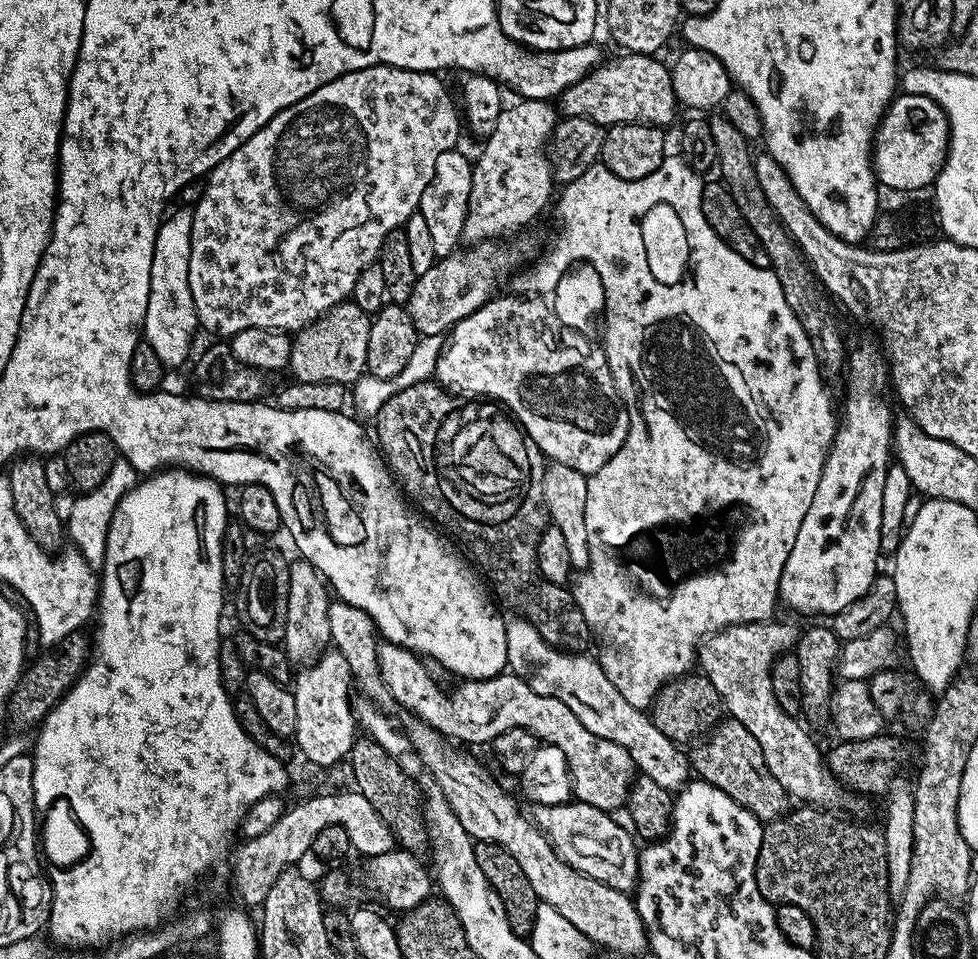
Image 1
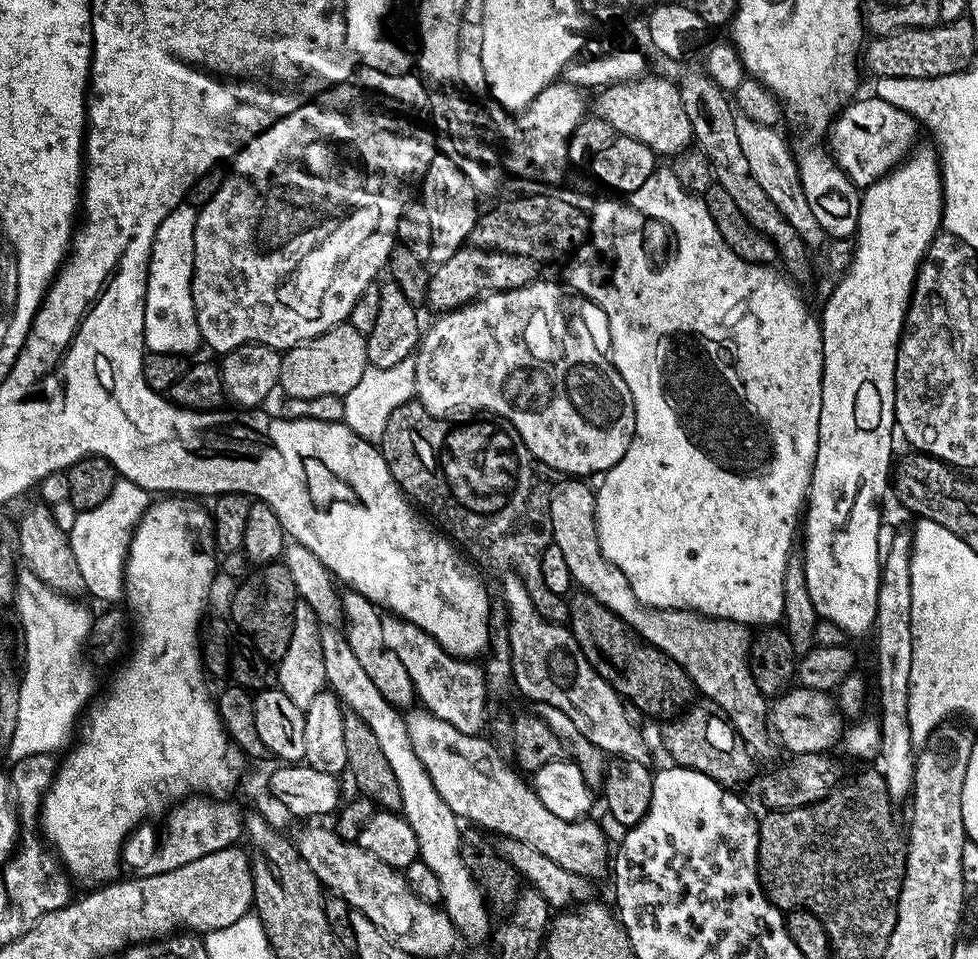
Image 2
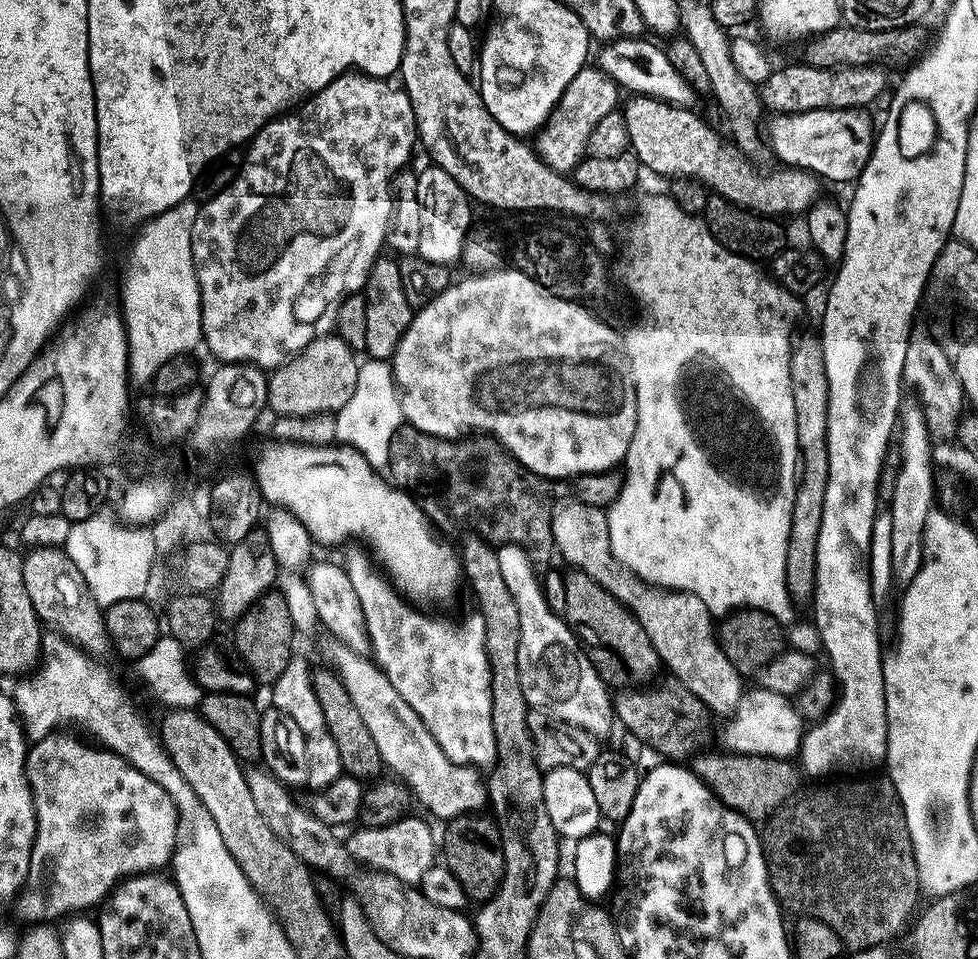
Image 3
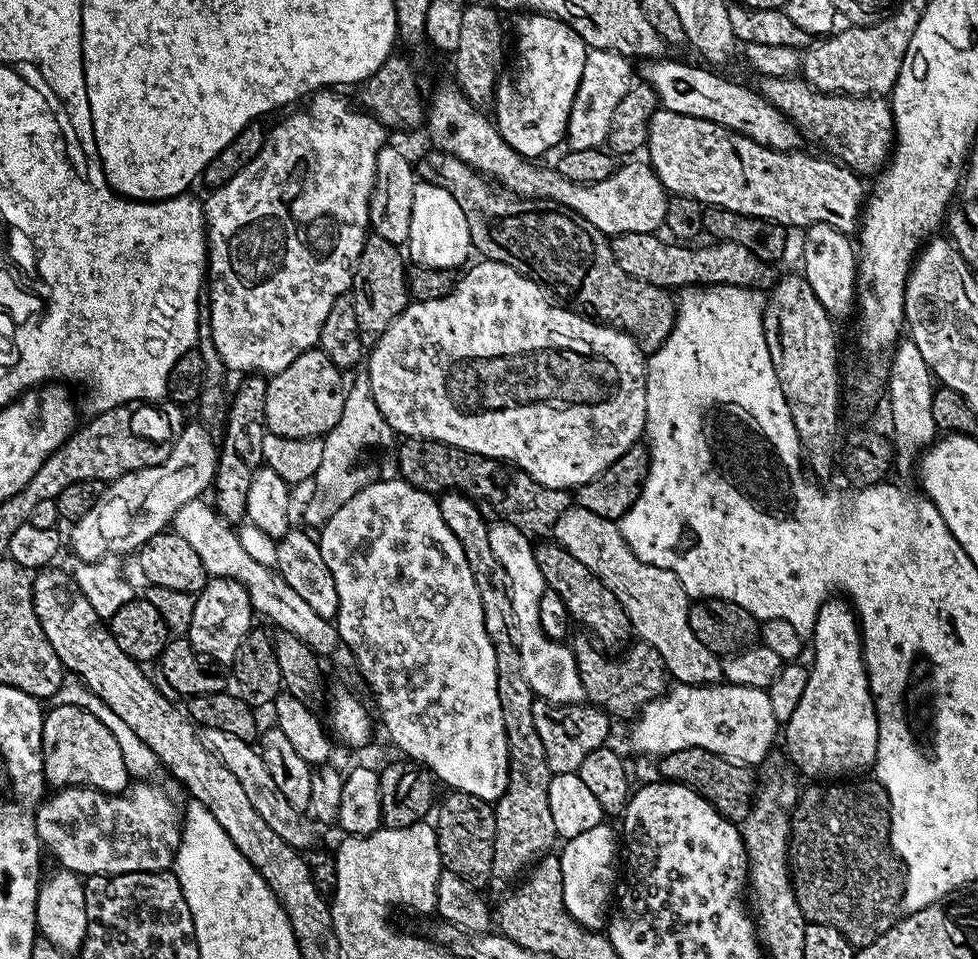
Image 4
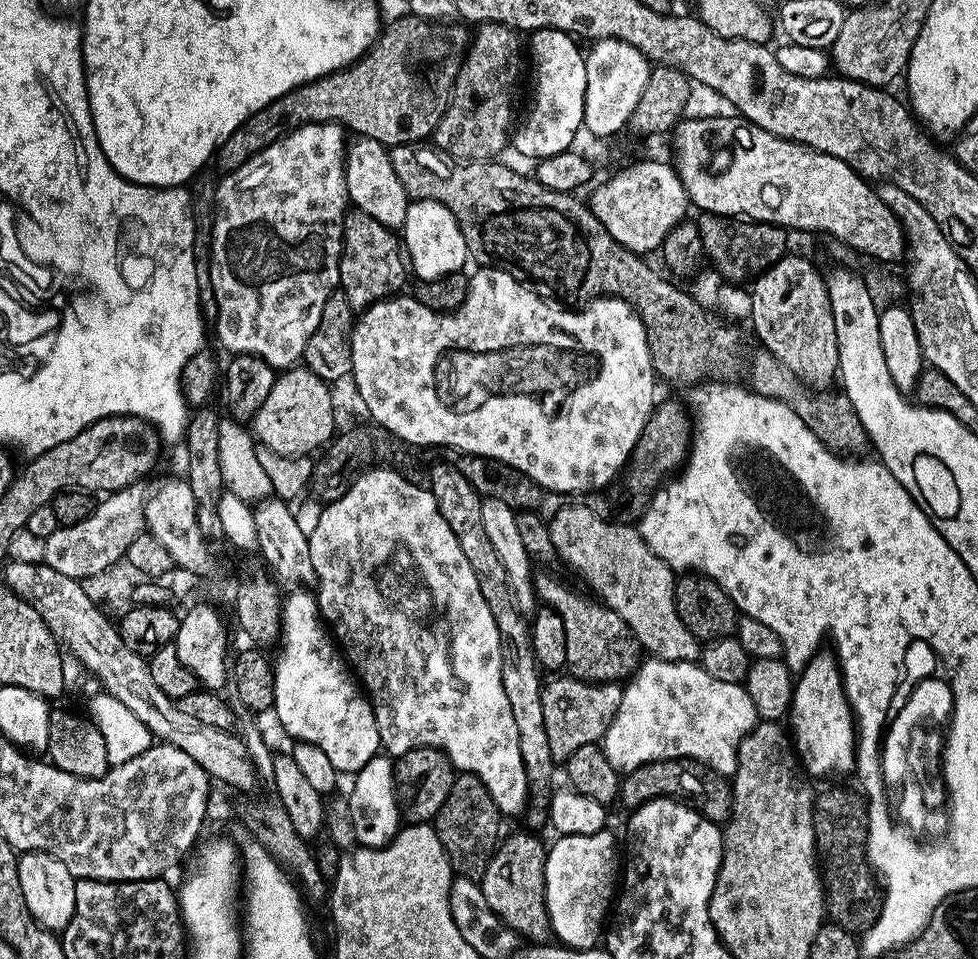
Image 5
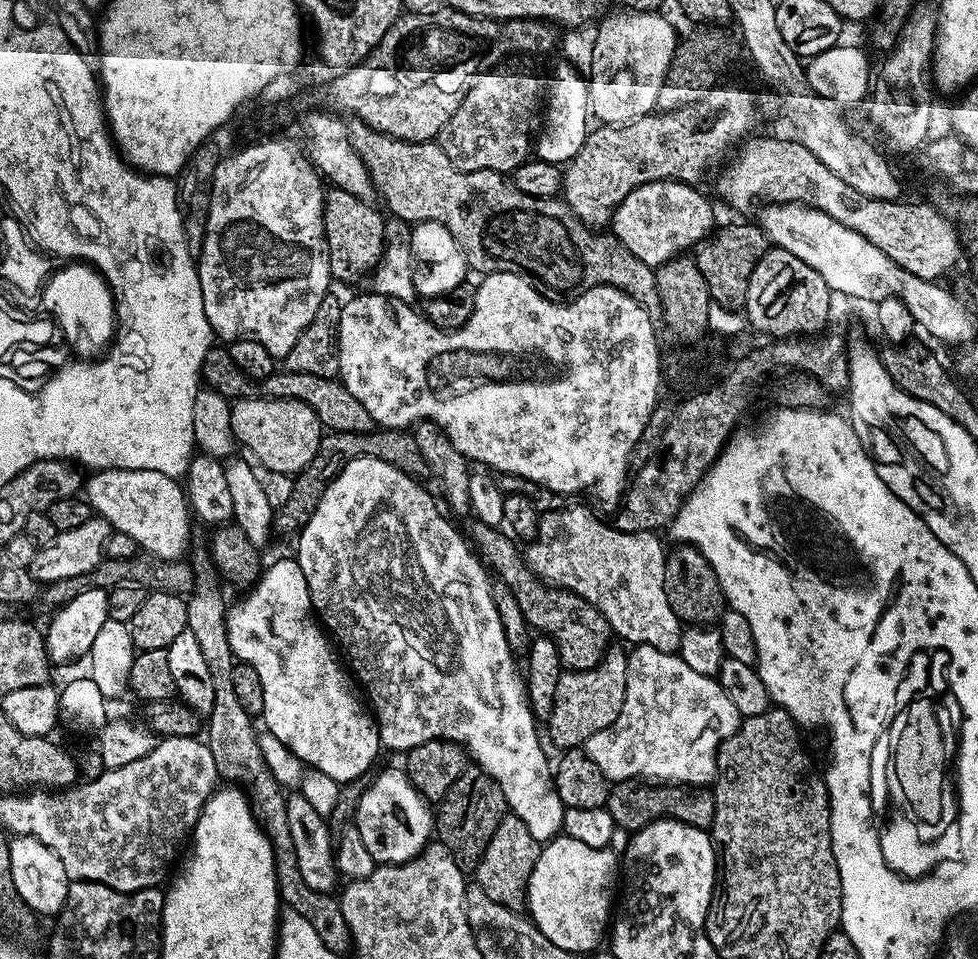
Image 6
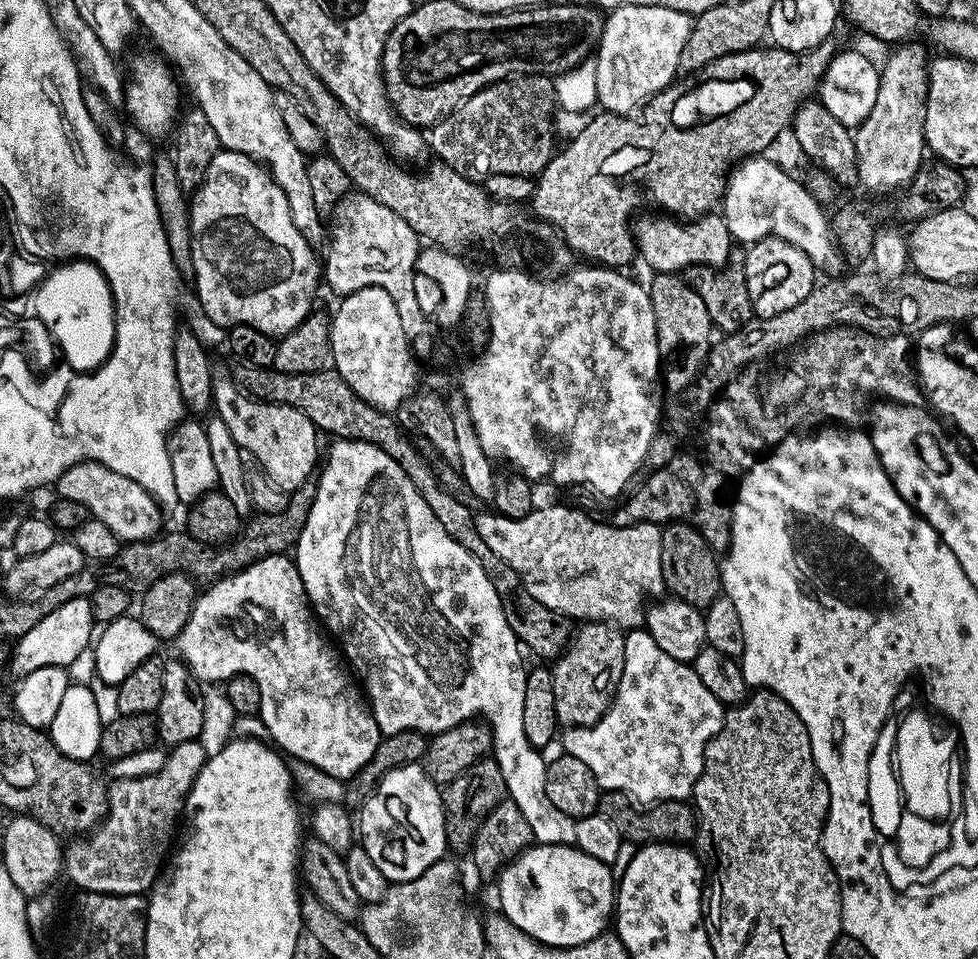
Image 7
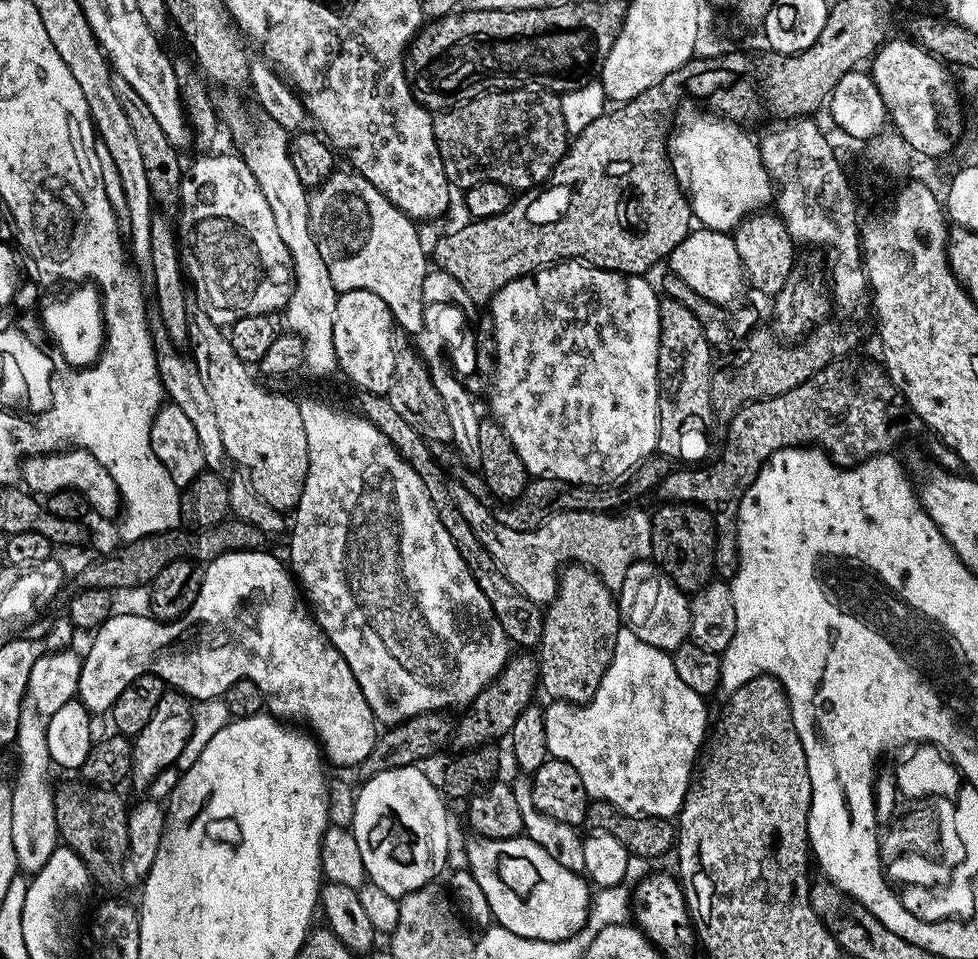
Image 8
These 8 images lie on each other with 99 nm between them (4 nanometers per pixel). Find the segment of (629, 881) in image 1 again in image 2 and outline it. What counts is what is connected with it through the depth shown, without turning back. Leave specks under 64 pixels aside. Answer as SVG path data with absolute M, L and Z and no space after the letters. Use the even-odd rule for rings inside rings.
M427 710L419 711L409 711L406 716L410 746L414 746L418 762L426 766L434 790L442 794L442 802L446 802L461 821L489 833L501 832L501 837L536 848L546 854L550 862L579 876L595 878L603 874L607 864L609 867L610 856L604 853L606 839L595 819L567 820L550 814L535 791L525 781L524 785L511 767L504 765L495 746L483 740L483 735L462 734L462 730L454 730L450 722L442 722L442 718Z

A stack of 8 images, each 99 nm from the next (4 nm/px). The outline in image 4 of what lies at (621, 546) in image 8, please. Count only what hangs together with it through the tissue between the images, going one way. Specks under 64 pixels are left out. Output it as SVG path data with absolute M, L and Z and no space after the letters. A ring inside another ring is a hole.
M579 506L565 507L556 523L554 540L570 550L578 562L590 566L598 578L602 578L614 598L622 602L633 633L662 654L662 662L666 662L668 675L673 681L681 684L714 684L721 679L721 657L702 646L702 642L694 638L694 630L690 630L690 597L682 582L670 570L642 562L642 558L630 550L626 538L622 538L620 525L615 519L598 518L598 514L590 514L590 510Z

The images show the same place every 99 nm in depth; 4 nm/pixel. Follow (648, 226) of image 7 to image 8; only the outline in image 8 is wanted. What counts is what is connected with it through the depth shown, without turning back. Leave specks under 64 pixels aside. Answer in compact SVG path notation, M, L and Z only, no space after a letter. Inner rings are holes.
M703 226L689 231L686 239L668 256L666 264L667 267L672 267L671 275L682 278L690 290L715 304L731 305L731 300L743 290L744 284L746 288L744 267L738 258L738 246L727 232L715 232Z

